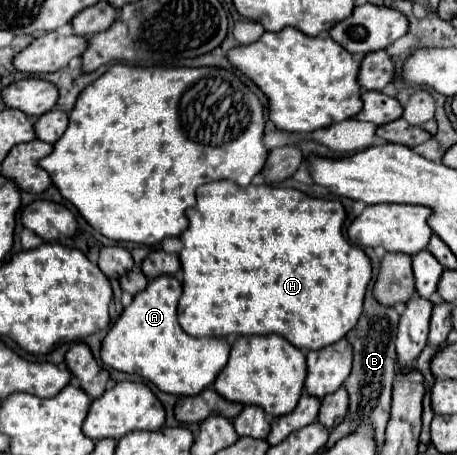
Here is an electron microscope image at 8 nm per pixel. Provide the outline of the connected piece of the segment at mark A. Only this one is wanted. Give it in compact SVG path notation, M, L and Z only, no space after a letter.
M158 276L150 280L146 290L134 296L132 304L124 308L122 316L110 328L102 340L100 360L104 366L134 374L140 368L140 376L152 382L158 390L180 396L196 396L210 386L218 372L226 366L230 356L230 344L226 338L192 338L188 336L176 316L182 284L174 276Z

